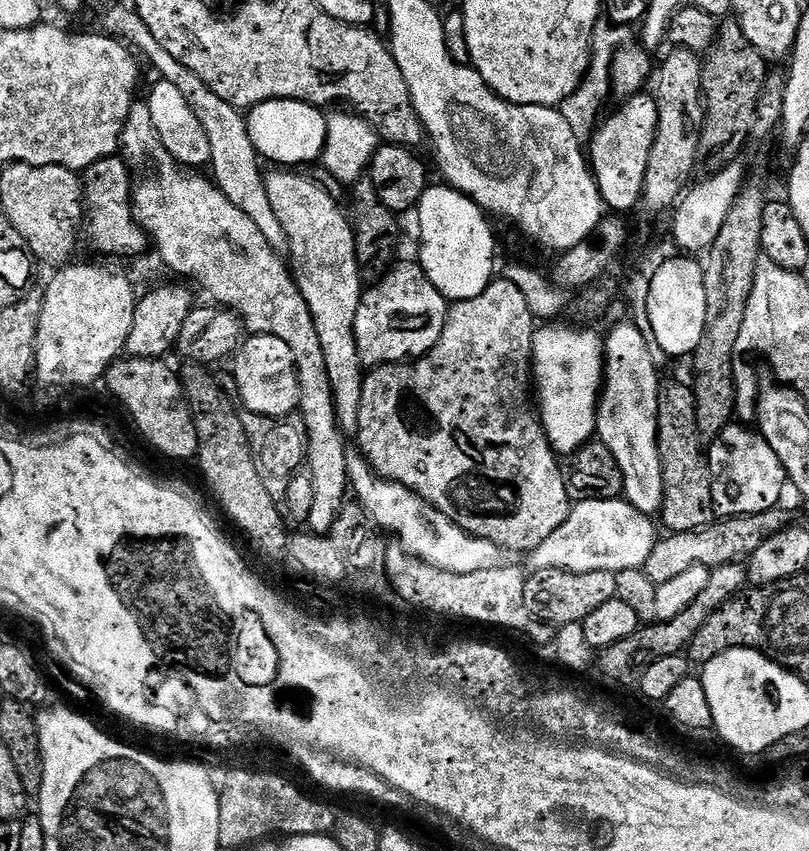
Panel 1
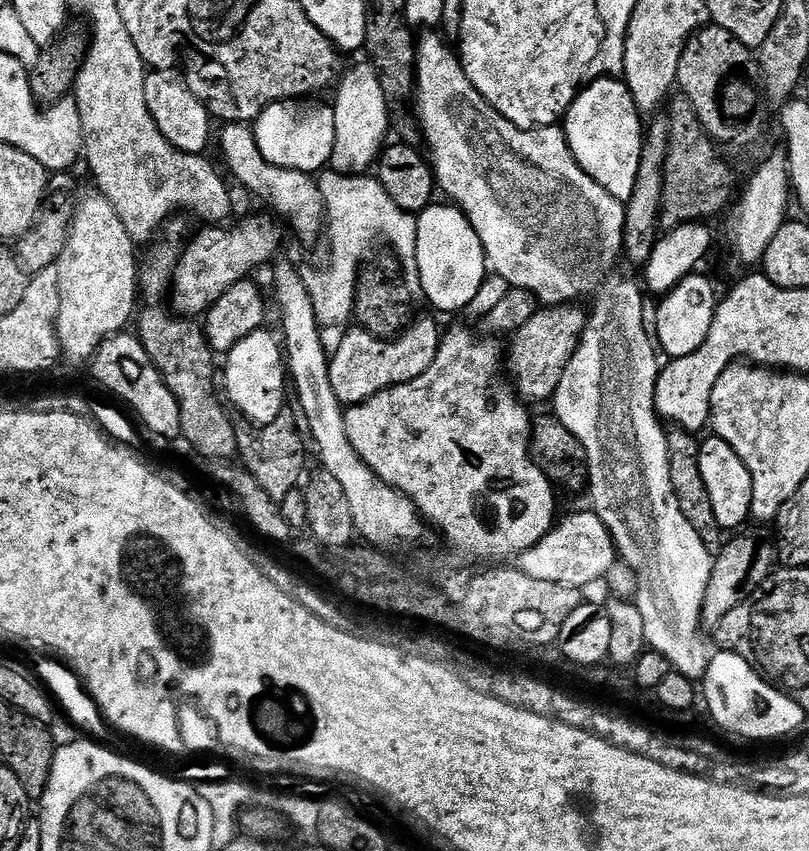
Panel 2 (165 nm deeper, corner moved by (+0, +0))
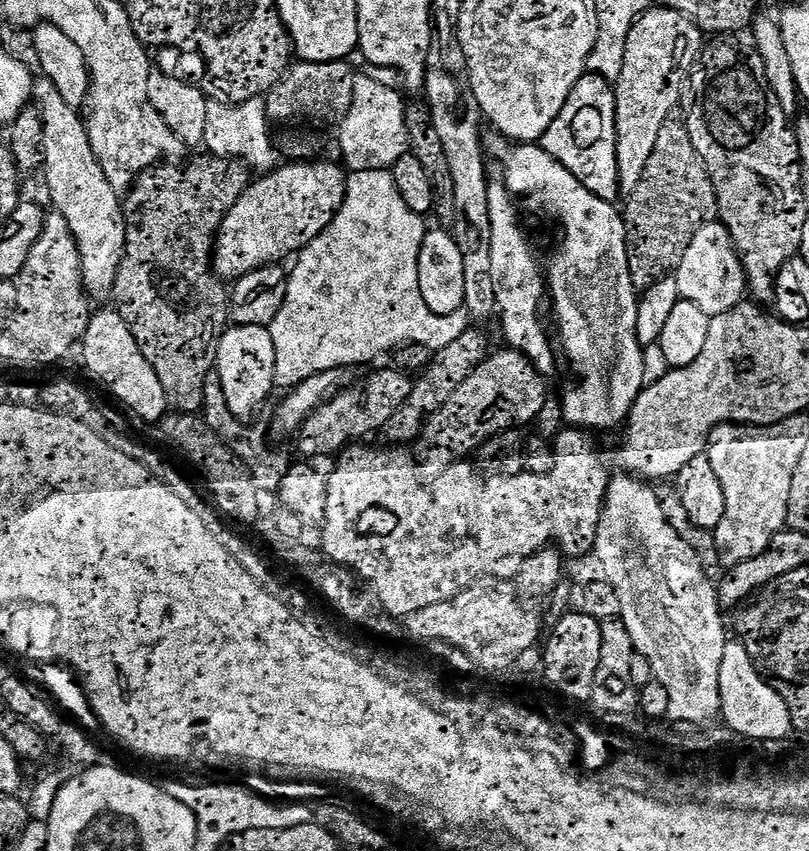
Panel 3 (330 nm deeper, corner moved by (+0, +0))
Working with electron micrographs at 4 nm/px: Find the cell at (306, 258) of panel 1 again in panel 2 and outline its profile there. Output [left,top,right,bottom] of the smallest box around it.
[219,123,326,240]

